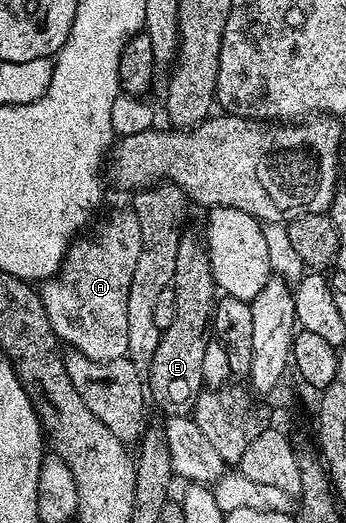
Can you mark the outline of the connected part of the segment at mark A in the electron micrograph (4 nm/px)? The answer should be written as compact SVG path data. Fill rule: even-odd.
M131 211L112 213L97 229L91 229L73 240L63 263L60 264L59 273L45 280L39 286L38 292L46 307L50 327L63 344L65 341L66 344L72 345L68 347L75 352L95 361L113 361L127 354L127 296L130 293L130 281L141 248L142 230L138 227L136 214Z

